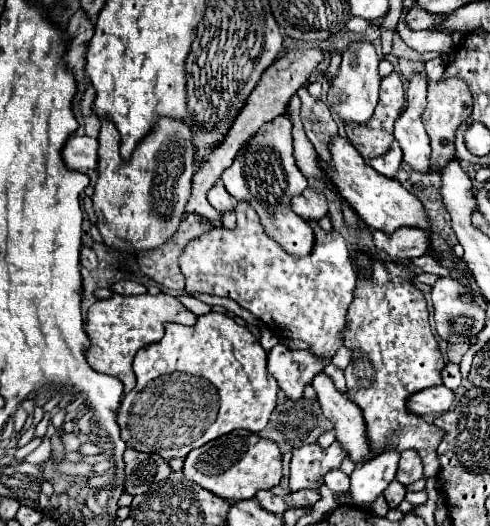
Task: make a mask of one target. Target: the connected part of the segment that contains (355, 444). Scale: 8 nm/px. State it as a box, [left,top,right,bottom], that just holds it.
[312,373,370,463]

